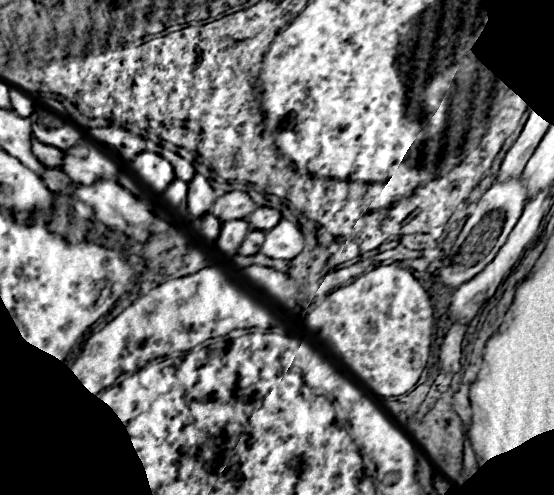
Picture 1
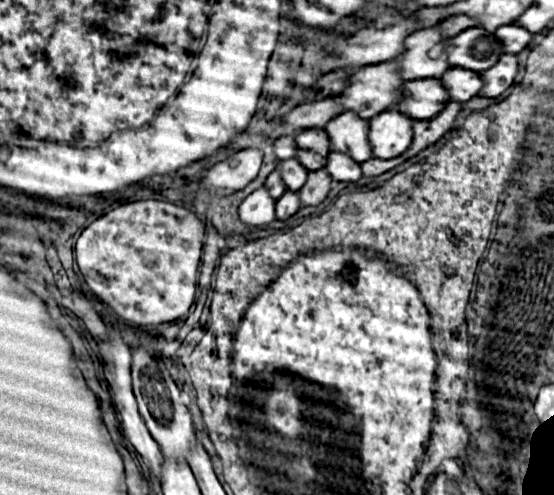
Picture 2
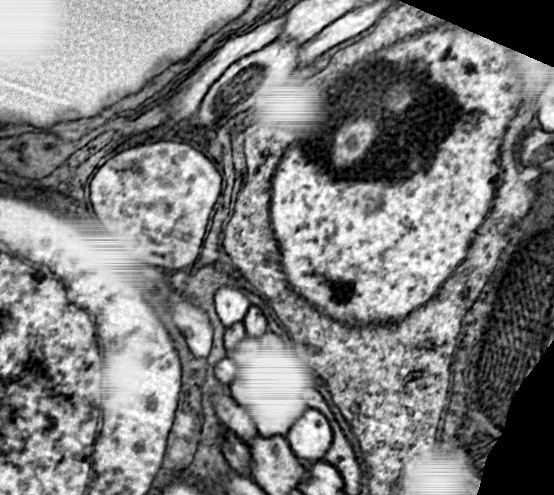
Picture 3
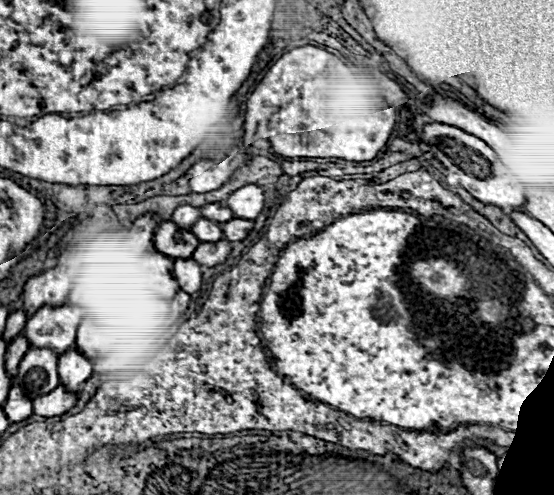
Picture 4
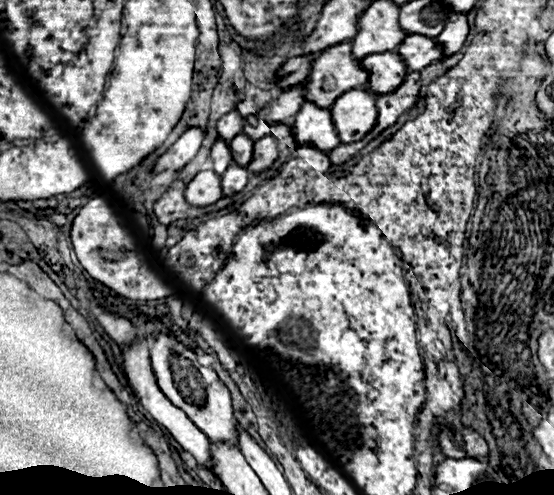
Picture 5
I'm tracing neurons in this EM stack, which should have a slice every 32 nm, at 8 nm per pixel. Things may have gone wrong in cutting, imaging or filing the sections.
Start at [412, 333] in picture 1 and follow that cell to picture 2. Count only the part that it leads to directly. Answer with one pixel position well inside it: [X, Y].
[141, 260]

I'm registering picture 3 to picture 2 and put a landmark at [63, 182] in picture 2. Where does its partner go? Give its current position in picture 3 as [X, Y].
[49, 229]

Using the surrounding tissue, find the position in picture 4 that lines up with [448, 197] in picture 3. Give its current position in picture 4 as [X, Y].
[408, 385]

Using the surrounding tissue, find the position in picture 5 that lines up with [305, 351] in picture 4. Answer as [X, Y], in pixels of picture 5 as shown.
[353, 256]

